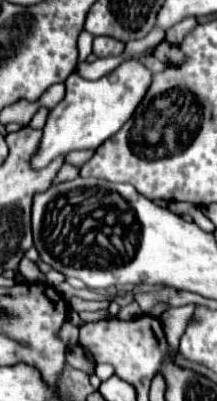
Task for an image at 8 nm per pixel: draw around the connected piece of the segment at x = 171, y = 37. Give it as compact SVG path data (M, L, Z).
M188 17L186 21L180 21L178 25L174 25L174 29L166 31L166 41L172 45L182 45L186 33L190 33L190 29L194 29L198 25L198 21L194 17Z

